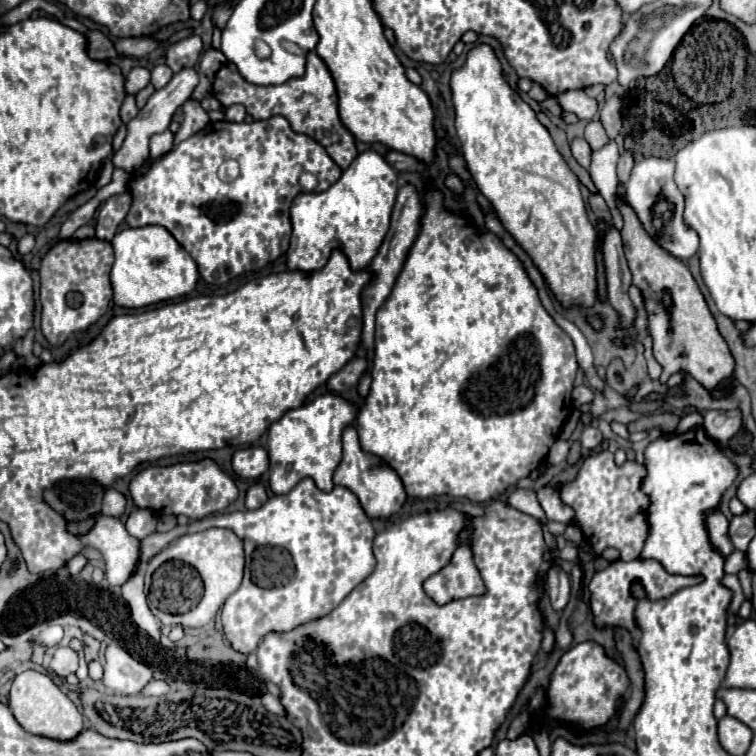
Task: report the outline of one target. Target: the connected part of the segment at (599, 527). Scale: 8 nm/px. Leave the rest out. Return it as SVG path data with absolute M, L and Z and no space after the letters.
M599 451L591 457L587 457L583 461L583 465L579 467L577 477L559 489L561 501L565 505L573 507L573 511L575 511L575 525L581 527L581 531L583 531L584 537L588 537L589 543L596 543L593 545L596 556L600 556L607 547L613 547L621 553L623 561L633 561L639 557L641 545L645 543L645 533L649 533L649 529L645 529L645 495L639 489L641 477L645 477L643 465L639 465L635 461L625 461L625 465L617 467L611 451Z

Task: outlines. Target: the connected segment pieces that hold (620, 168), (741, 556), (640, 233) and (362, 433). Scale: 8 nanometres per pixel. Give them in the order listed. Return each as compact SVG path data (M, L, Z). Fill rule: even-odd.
M625 149L623 153L621 153L621 157L619 157L619 163L617 163L617 175L619 175L619 181L627 181L629 179L629 173L631 173L631 169L633 169L633 153L629 151L629 149Z
M733 551L727 559L725 559L725 571L735 571L735 575L747 567L747 557L743 551Z
M617 197L617 209L623 217L623 245L625 245L625 257L629 261L629 269L633 273L633 285L639 287L647 317L649 317L649 331L653 337L653 355L663 367L660 376L662 384L667 383L667 377L675 371L685 371L693 379L697 379L703 387L715 389L723 379L727 379L733 373L733 357L729 353L729 347L721 333L717 331L717 323L691 275L687 269L687 263L667 253L663 247L659 247L643 229L639 217L635 211ZM669 291L673 305L669 309L663 307L663 295Z
M441 193L427 195L427 213L423 215L419 237L415 245L411 247L411 253L405 261L405 267L395 283L391 297L377 311L375 357L371 367L371 379L373 379L371 393L361 406L358 405L359 413L355 427L357 427L363 451L377 455L389 467L395 467L407 495L411 497L449 495L453 499L469 499L475 503L485 503L505 493L509 487L517 483L517 479L527 477L533 469L537 469L545 461L549 447L557 439L557 431L561 429L565 417L569 415L569 407L573 403L571 389L573 389L573 381L575 381L575 373L579 365L575 359L573 341L541 305L537 289L529 281L521 261L501 243L499 237L495 237L489 231L483 235L477 235L473 227L467 227L463 217L443 209L441 201L443 201Z

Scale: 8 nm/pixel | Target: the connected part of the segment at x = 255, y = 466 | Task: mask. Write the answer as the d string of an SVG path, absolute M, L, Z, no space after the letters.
M245 447L233 455L233 471L245 479L259 479L269 469L267 451L263 447Z

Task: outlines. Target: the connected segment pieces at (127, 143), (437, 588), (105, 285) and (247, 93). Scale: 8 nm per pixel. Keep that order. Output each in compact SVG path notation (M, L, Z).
M185 67L179 73L175 73L173 79L163 89L155 91L147 99L147 105L137 113L137 117L133 117L127 123L127 137L123 141L123 147L117 153L113 153L113 165L119 167L119 169L125 169L125 171L139 169L149 159L149 139L151 139L151 135L153 133L163 133L169 127L173 113L191 97L191 93L197 87L197 83L199 83L197 71L191 69L191 67Z
M459 545L457 553L453 553L453 561L445 569L441 569L441 573L429 577L423 587L427 595L439 605L445 605L453 599L485 593L481 575L473 565L469 545Z
M63 239L53 245L41 261L41 329L53 347L61 347L71 333L85 331L109 307L113 297L109 271L113 265L113 247L109 241Z
M315 51L307 53L307 65L305 65L305 75L303 77L293 77L281 85L269 85L269 87L261 87L261 85L253 85L247 83L237 69L233 67L221 67L215 75L213 81L213 97L221 101L223 107L241 103L247 107L247 113L253 119L269 119L273 115L281 115L291 123L291 129L295 133L305 133L309 137L313 137L317 143L321 143L329 157L341 167L345 169L345 165L349 165L349 161L353 161L353 157L357 157L357 149L355 149L355 137L351 135L351 131L341 123L339 113L337 113L337 91L335 91L335 83L331 79L331 73L327 69L327 65L315 55Z

